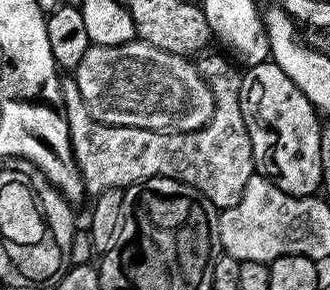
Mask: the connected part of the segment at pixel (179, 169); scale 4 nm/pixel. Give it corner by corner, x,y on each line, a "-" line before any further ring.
213,53
196,62
197,70
208,81
212,91
214,110
213,119
197,131
155,131
135,126
107,126
91,117
75,83
64,84
61,107
68,121
73,159
80,170
86,192
96,197
109,188
124,189
133,183
163,177
191,185
218,210
237,204
256,167
251,153
251,137
243,121
242,106
239,105
242,74
226,59

